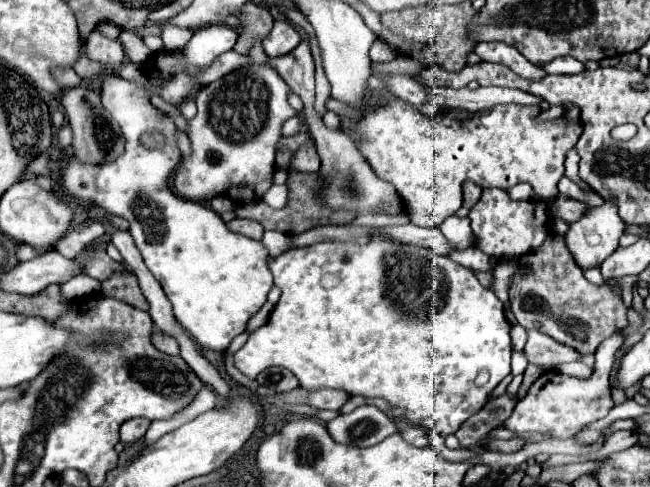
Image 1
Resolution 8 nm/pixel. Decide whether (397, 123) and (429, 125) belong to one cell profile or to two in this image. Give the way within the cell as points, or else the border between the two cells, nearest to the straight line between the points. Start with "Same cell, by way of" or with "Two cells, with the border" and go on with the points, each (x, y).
Same cell, by way of (413, 128)

